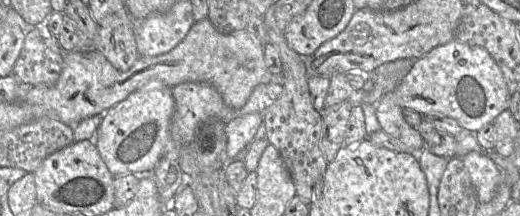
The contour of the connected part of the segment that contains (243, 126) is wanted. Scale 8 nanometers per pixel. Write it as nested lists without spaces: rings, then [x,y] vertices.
[[[252,113],[230,120],[225,125],[227,136],[226,153],[228,160],[233,160],[254,139],[263,122],[262,113]]]

